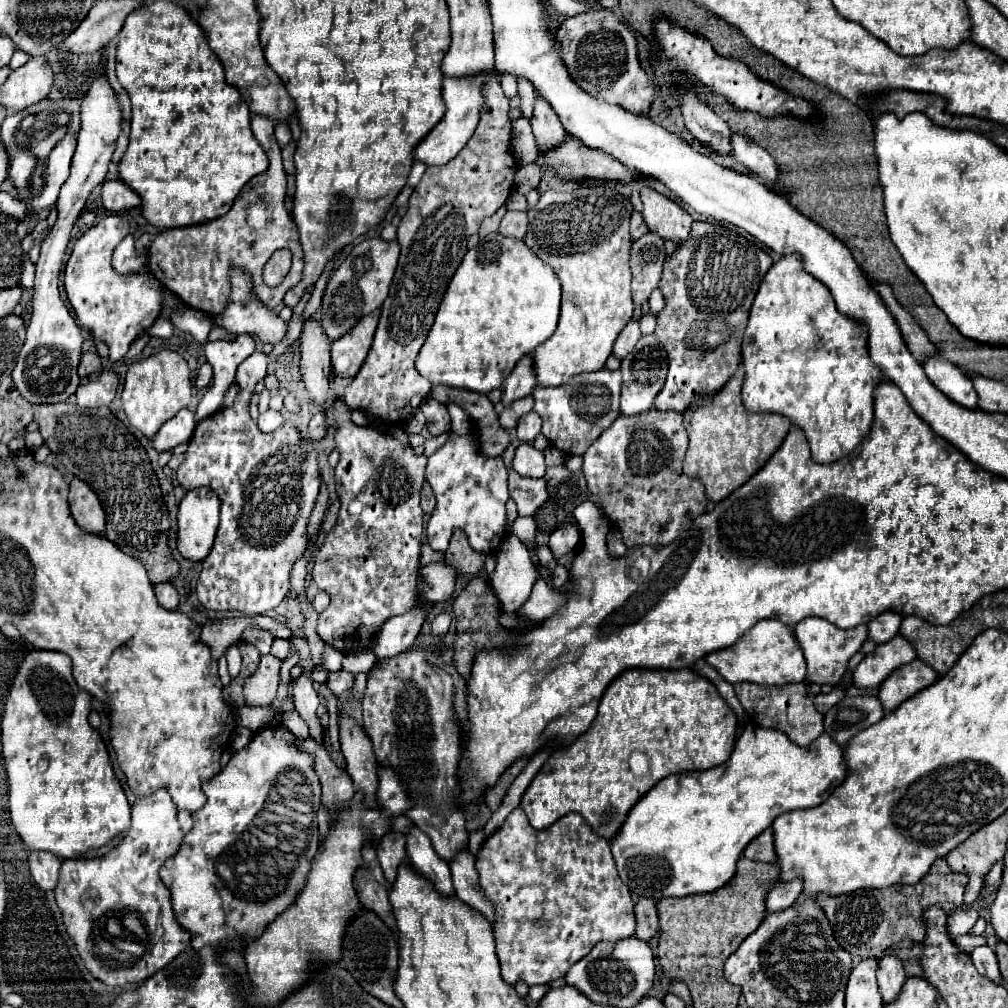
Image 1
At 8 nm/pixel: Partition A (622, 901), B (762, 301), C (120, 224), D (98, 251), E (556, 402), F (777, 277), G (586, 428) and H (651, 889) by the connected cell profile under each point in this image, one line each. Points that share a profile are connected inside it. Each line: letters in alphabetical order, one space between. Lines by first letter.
A
B F
C D
E G
H

